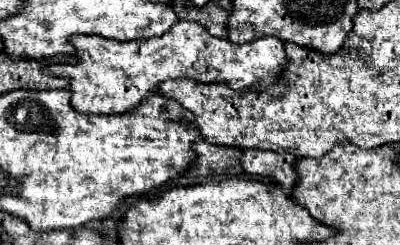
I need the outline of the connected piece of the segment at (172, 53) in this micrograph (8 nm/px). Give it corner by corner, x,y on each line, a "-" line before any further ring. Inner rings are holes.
178,22
172,30
168,30
160,38
148,38
148,40
128,40
118,42
114,38
104,36
80,36
72,38
72,44
76,46
76,58
78,64
52,64
48,68
54,76
68,76
70,78
70,90
72,90
72,106
80,110
82,114
124,114
134,110
146,96
158,92
158,84
168,78
192,78
204,84
212,82
226,82
234,90
250,90
254,84
260,84
260,90
280,84
284,80
284,70
288,64
286,48
280,38
264,36
256,42
248,44
234,44
230,40
222,40
212,36
204,26
198,22

